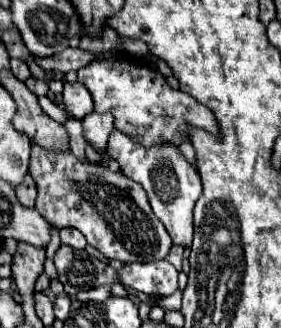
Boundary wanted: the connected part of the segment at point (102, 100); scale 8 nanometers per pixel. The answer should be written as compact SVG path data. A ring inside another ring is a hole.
M93 60L91 64L83 66L77 74L79 82L85 84L85 88L93 96L95 112L113 114L115 128L131 136L137 144L145 148L163 144L179 146L185 138L189 138L191 128L201 128L213 136L219 134L219 124L207 106L195 102L181 90L173 90L161 72L153 70L147 64L141 64L139 60Z

